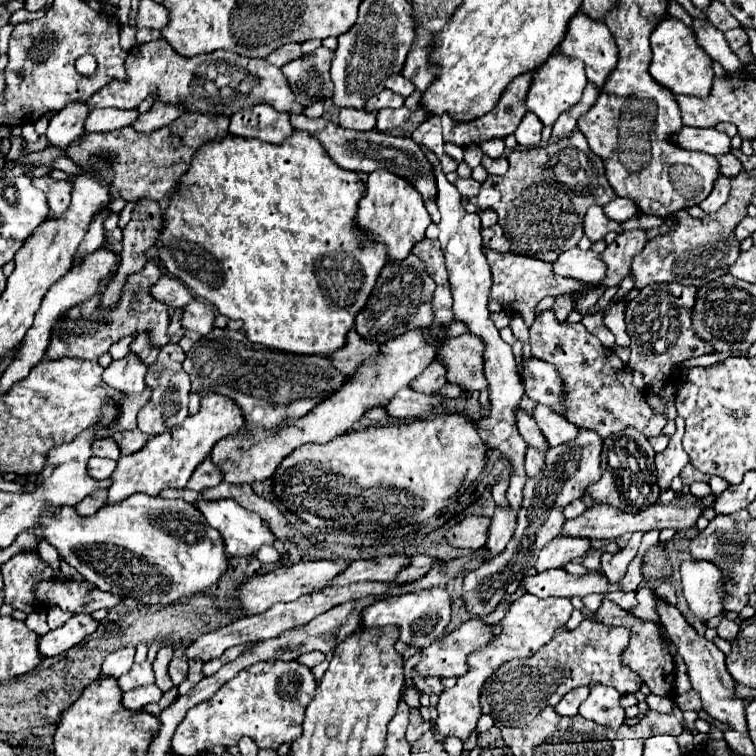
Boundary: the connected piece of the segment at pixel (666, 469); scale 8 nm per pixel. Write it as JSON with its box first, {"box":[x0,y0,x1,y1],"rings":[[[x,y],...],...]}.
{"box":[656,417,688,490],"rings":[[[681,417],[675,419],[676,432],[672,435],[672,440],[668,448],[660,454],[656,454],[656,476],[660,490],[668,490],[672,478],[680,474],[680,470],[688,464],[688,454],[682,450],[682,438],[685,432],[685,422]]]}

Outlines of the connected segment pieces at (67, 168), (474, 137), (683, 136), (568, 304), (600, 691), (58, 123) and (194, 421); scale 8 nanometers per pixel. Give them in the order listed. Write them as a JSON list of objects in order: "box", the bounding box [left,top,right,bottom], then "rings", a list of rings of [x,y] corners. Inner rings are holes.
[{"box":[52,156,80,174],"rings":[[[60,156],[58,160],[54,160],[54,166],[52,166],[54,170],[62,170],[62,172],[66,172],[66,174],[78,174],[80,170],[78,170],[78,166],[70,160],[70,158],[66,158],[66,156]]]},{"box":[442,72,532,148],"rings":[[[530,72],[514,78],[514,80],[508,84],[508,88],[504,90],[498,106],[496,106],[492,112],[488,112],[486,116],[482,116],[482,118],[478,118],[478,120],[474,120],[474,122],[454,124],[454,122],[450,120],[450,116],[444,114],[444,116],[442,116],[444,142],[452,142],[452,144],[456,144],[456,146],[460,146],[460,148],[466,148],[466,146],[472,146],[472,144],[482,144],[482,142],[492,140],[492,138],[506,138],[508,134],[512,134],[512,132],[518,128],[518,124],[520,124],[520,120],[524,118],[524,114],[526,114],[526,104],[524,104],[524,102],[526,102],[526,92],[528,92],[528,88],[530,88],[530,78],[532,78]]]},{"box":[672,126,730,156],"rings":[[[684,126],[672,138],[678,146],[686,150],[700,150],[712,156],[728,154],[730,152],[730,138],[724,132],[718,132],[716,128],[690,128]]]},{"box":[552,296,574,322],"rings":[[[556,296],[554,306],[552,306],[552,312],[554,312],[556,320],[566,322],[566,318],[572,310],[574,310],[574,300],[570,300],[570,296]]]},{"box":[580,684,626,728],"rings":[[[600,684],[590,688],[590,696],[580,704],[580,716],[611,728],[619,728],[626,717],[620,706],[620,694]]]},{"box":[46,102,88,150],"rings":[[[70,102],[62,112],[58,112],[46,130],[46,140],[50,148],[66,150],[74,138],[84,132],[84,120],[88,116],[88,106],[84,102]]]},{"box":[108,392,244,504],"rings":[[[206,392],[206,396],[200,400],[200,410],[192,416],[188,416],[182,426],[172,428],[170,432],[162,432],[146,442],[146,446],[130,456],[120,456],[118,466],[112,474],[112,486],[108,488],[108,502],[116,504],[128,498],[130,494],[144,492],[150,496],[158,496],[160,490],[168,488],[186,488],[188,478],[196,470],[196,466],[212,452],[214,444],[234,432],[238,432],[244,426],[242,410],[230,400],[228,396]]]}]

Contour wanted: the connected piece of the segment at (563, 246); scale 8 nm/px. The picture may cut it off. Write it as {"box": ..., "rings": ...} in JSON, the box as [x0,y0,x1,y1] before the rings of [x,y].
{"box":[474,130,616,262],"rings":[[[578,130],[548,146],[512,150],[508,162],[508,172],[504,176],[488,176],[474,200],[479,208],[498,212],[498,224],[516,254],[554,262],[560,252],[574,248],[584,236],[582,220],[586,210],[592,204],[604,206],[616,198],[606,180],[602,160],[592,154]]]}

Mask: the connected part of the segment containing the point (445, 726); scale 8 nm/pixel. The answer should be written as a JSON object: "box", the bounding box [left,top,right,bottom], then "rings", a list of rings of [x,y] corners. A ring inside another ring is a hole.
{"box":[432,594,572,742],"rings":[[[524,594],[522,598],[518,598],[510,610],[506,612],[506,616],[502,618],[502,622],[498,622],[496,626],[502,628],[502,632],[484,648],[480,648],[478,652],[468,656],[468,666],[470,670],[458,678],[458,684],[454,688],[448,688],[440,694],[438,700],[438,718],[432,726],[432,734],[438,742],[442,742],[444,738],[460,738],[466,740],[470,736],[470,732],[476,728],[476,722],[480,718],[480,692],[482,686],[486,684],[486,680],[496,672],[496,668],[512,658],[530,658],[534,652],[538,652],[546,642],[550,642],[554,638],[554,632],[564,626],[570,616],[572,616],[572,604],[570,598],[538,598],[538,596],[530,596]]]}

